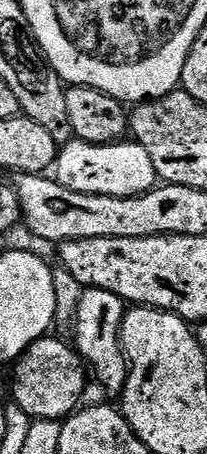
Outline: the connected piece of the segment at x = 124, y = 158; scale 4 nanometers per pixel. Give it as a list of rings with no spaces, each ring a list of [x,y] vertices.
[[[77,138],[69,140],[58,149],[58,159],[54,161],[52,169],[53,175],[58,183],[80,194],[128,198],[151,192],[159,179],[156,166],[152,166],[152,158],[148,158],[148,150],[144,150],[144,146],[136,142],[126,143],[89,144]]]

